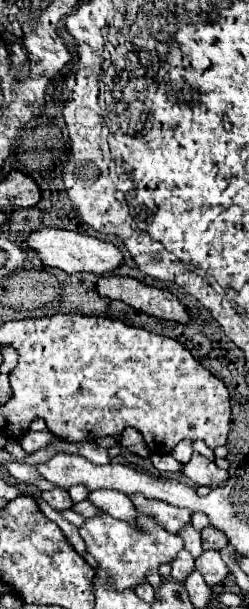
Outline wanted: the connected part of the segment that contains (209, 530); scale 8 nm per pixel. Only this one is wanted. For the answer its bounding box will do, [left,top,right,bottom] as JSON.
[201,526,227,550]

